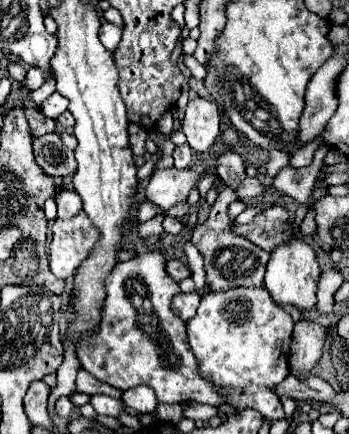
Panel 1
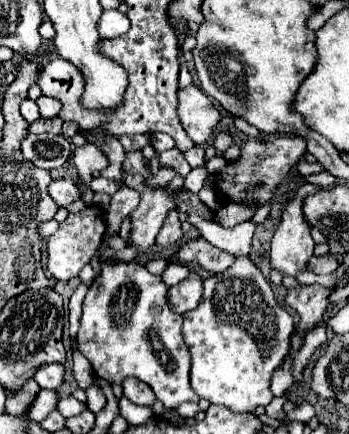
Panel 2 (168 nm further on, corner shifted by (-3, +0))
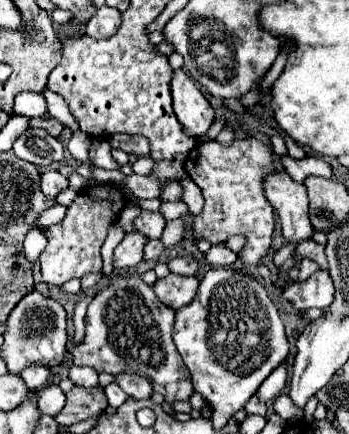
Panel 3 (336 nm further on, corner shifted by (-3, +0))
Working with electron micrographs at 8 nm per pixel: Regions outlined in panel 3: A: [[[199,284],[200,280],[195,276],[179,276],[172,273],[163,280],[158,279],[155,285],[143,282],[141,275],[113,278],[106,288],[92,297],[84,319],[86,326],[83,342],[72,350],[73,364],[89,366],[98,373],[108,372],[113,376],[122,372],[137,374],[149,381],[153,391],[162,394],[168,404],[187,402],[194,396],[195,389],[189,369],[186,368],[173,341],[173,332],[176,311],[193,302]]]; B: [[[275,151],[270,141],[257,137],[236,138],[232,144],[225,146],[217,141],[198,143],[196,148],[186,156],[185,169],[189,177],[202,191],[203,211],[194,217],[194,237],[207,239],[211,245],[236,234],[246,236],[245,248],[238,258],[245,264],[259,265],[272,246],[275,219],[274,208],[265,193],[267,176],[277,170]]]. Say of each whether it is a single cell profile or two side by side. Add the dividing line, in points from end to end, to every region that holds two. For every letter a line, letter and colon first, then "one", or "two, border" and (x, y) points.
A: two, border (154, 285), (154, 294), (175, 311)
B: one

